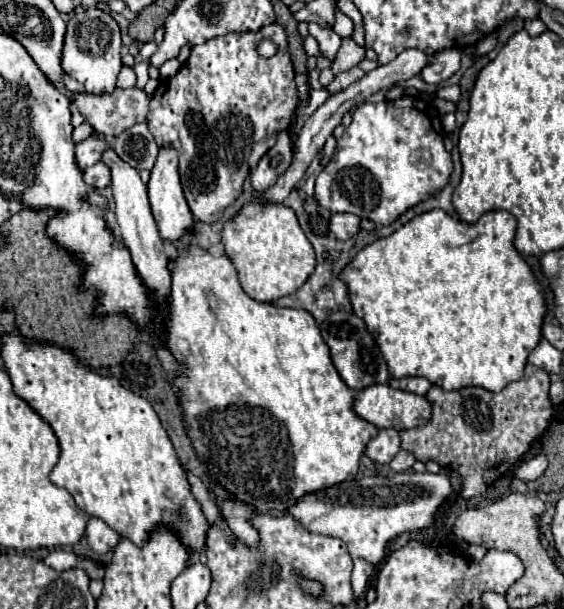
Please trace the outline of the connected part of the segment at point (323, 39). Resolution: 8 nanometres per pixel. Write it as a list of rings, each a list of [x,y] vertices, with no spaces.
[[[308,23],[308,29],[310,29],[310,35],[318,41],[320,51],[324,53],[324,57],[326,57],[328,61],[334,61],[342,39],[340,39],[330,27],[320,27],[318,23]]]

